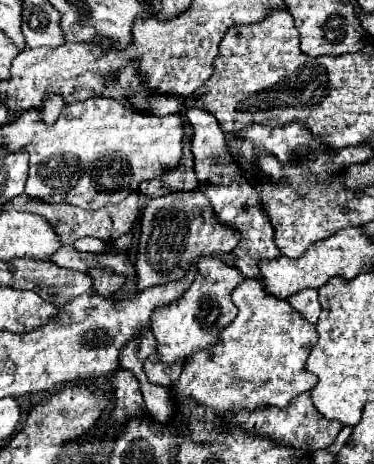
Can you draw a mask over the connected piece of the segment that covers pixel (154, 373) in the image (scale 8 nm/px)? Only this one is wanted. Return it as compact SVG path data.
M154 354L154 356L150 356L146 362L144 362L144 372L146 372L146 376L148 376L148 380L152 382L152 384L160 384L160 386L172 386L174 384L174 380L178 380L178 376L180 376L180 370L182 370L182 364L174 364L170 370L160 362L160 360L156 360L158 358L158 354Z

